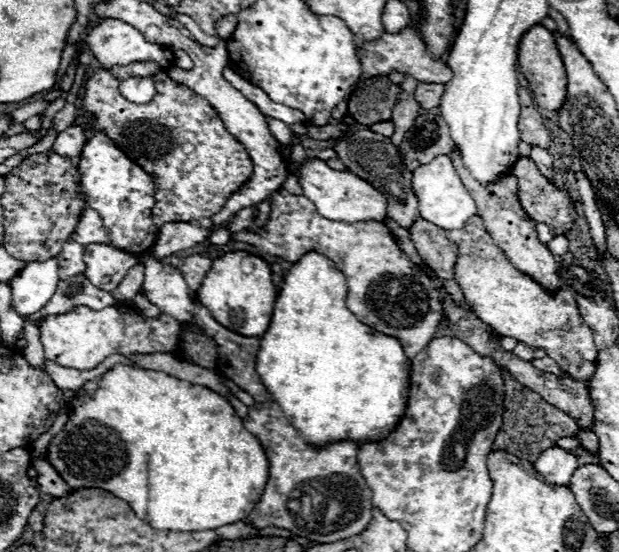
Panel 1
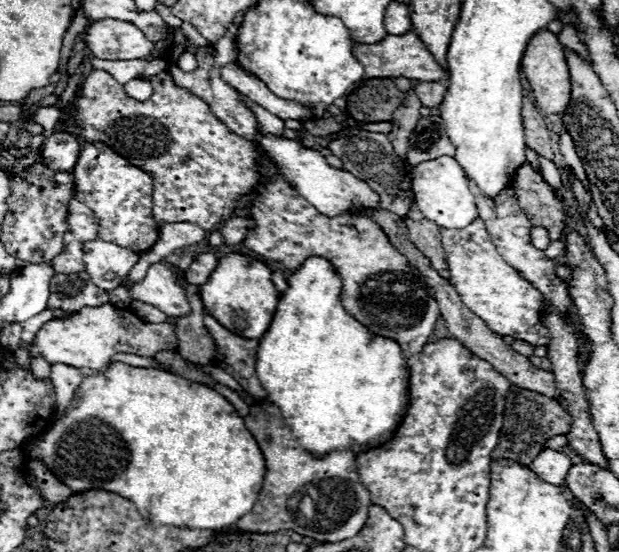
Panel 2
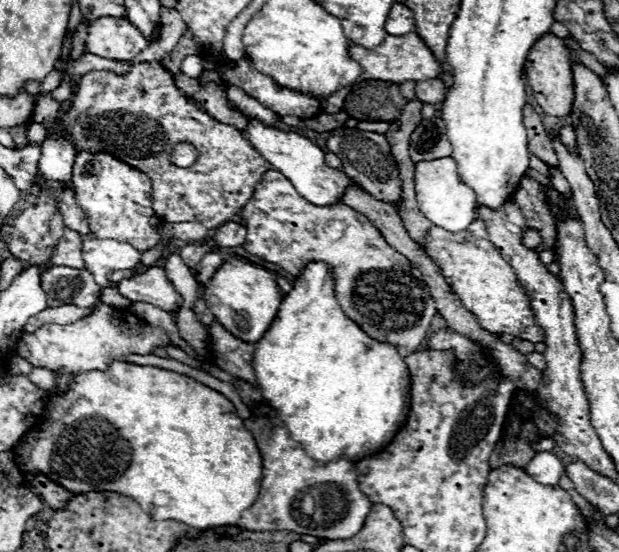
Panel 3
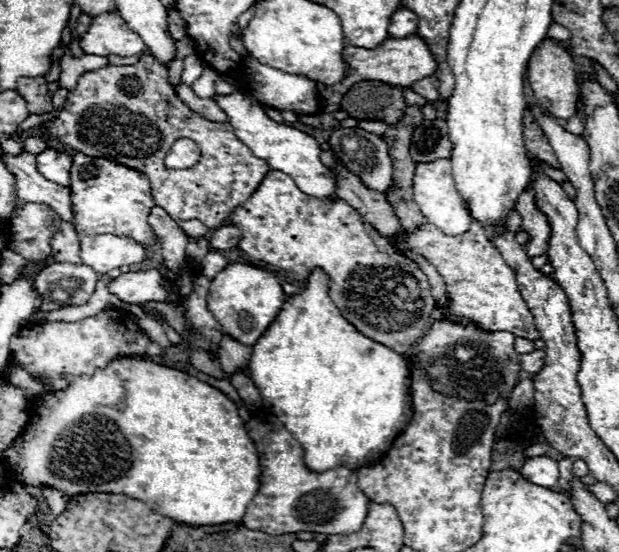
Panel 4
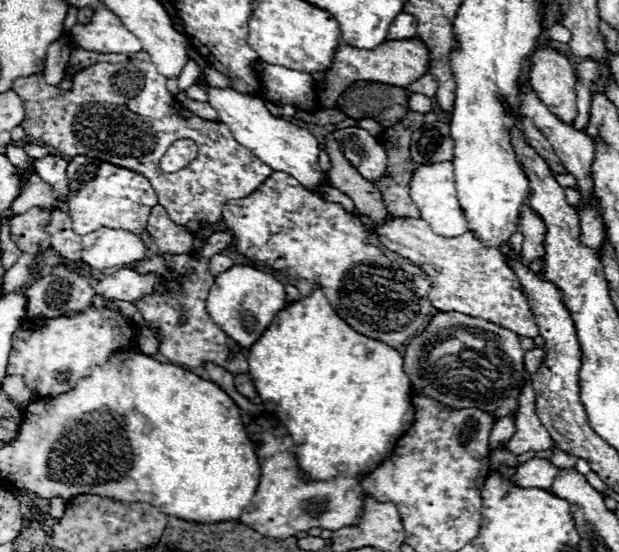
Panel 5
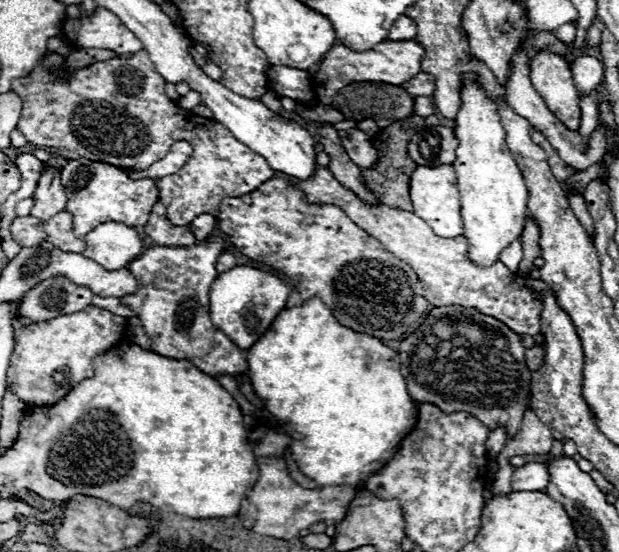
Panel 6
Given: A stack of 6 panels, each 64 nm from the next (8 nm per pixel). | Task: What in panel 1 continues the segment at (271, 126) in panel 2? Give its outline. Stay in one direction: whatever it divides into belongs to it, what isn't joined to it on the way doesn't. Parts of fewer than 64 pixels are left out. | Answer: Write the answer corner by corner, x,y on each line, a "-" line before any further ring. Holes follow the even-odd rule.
266,118
266,120
268,120
270,132
274,134
274,138
278,138
280,144
290,144
292,146
292,130
290,130
290,126
286,126
284,122
274,122
272,118

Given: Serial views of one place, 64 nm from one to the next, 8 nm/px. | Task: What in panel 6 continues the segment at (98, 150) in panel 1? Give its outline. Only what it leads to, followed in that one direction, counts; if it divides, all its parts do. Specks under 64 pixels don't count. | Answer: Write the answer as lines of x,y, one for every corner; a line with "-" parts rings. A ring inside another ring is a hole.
76,158
74,162
64,164
62,184
66,186
66,196
68,196
66,212
72,214
74,230
78,232
80,238
84,238
90,230
94,230
98,224
104,224
104,222
120,222
120,224
126,224
130,228
144,228
148,222
152,206
158,202
158,188
154,186
154,182
150,178
132,180
128,176
128,172
122,168
116,168
116,166
110,166
104,162
90,162
86,158

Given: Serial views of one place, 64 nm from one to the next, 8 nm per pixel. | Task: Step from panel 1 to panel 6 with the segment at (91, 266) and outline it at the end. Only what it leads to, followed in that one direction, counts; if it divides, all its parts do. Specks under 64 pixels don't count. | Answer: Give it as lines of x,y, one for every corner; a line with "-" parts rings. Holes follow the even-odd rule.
106,222
96,226
90,234
84,236
86,258
98,262
104,270
118,270
128,266
144,252
144,242
140,240
134,228

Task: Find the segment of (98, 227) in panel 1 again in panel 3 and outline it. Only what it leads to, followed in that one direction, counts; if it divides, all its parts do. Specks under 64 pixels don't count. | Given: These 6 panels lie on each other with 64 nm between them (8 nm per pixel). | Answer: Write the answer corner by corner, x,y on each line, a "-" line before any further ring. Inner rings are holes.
66,190
62,196
60,196
60,210
62,210
62,216
64,216
64,224
78,232
80,236
90,236
90,224
88,224
88,216
86,212
78,206
72,190

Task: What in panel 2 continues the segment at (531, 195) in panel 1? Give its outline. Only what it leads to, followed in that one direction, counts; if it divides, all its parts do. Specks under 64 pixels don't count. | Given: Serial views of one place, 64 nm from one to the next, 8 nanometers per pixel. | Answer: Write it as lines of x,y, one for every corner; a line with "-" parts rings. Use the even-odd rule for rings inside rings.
526,162
518,168
514,190
518,204
532,220
532,226
544,226
550,232
552,240
562,238
562,230
566,226
566,212
562,208
562,202
548,186
548,182
532,168
532,164

